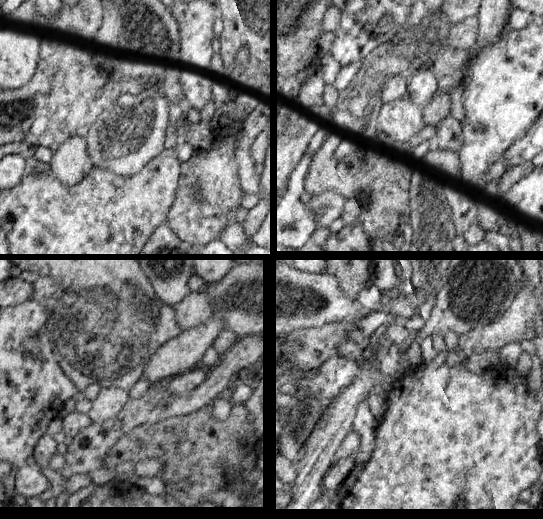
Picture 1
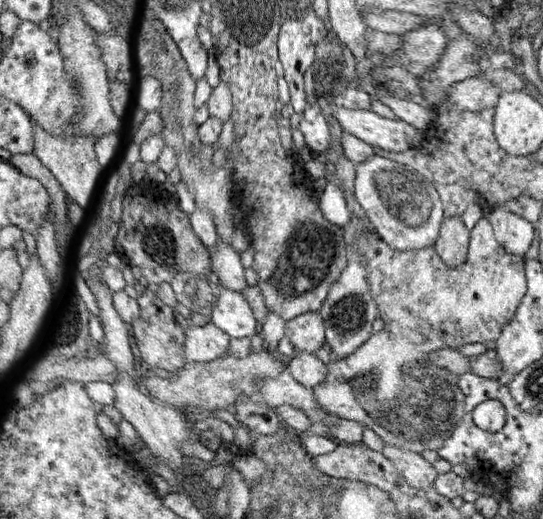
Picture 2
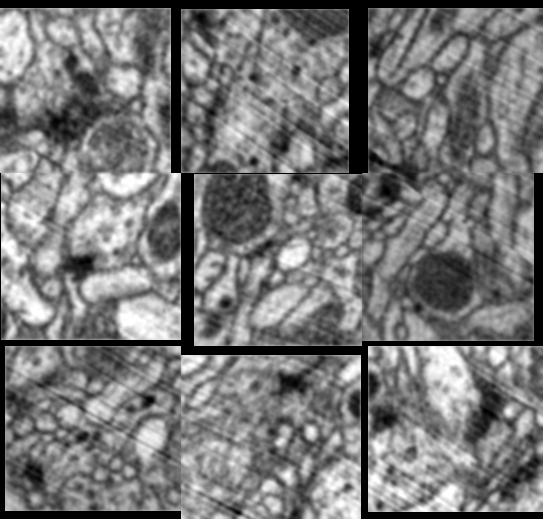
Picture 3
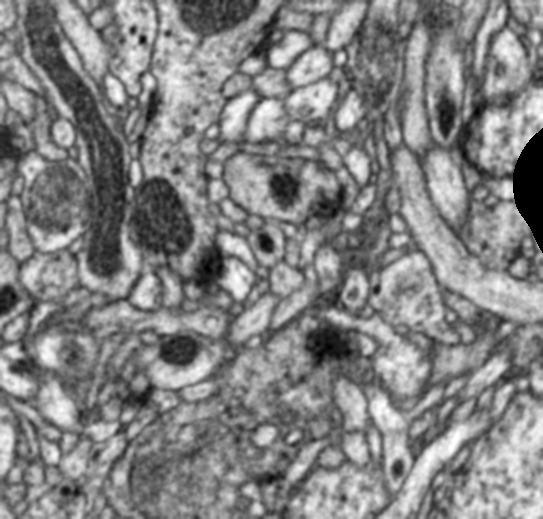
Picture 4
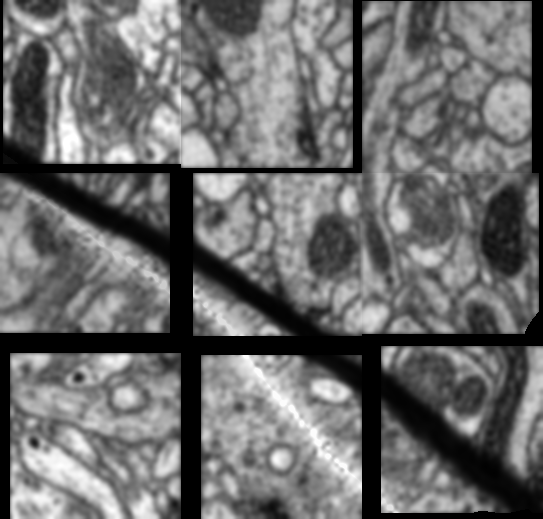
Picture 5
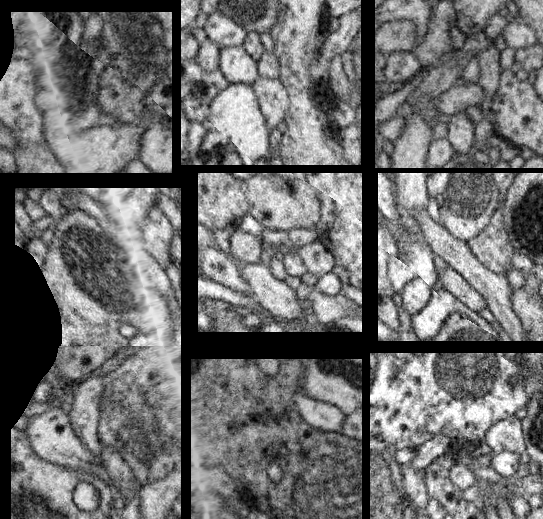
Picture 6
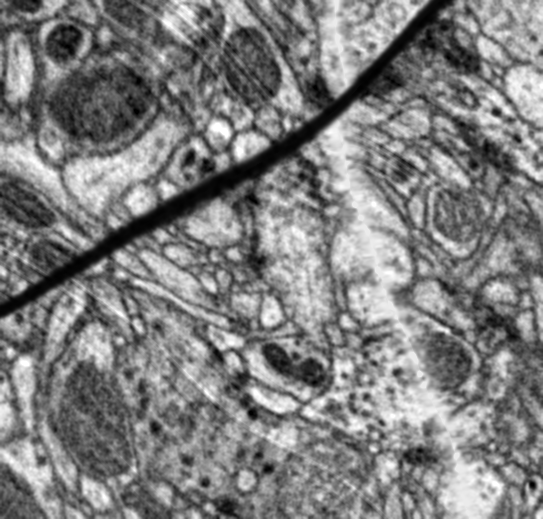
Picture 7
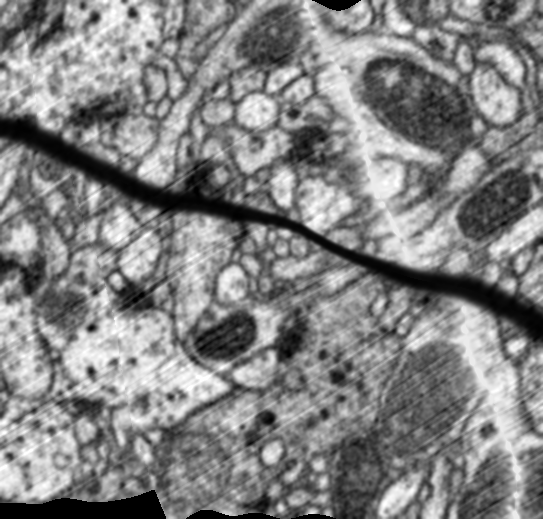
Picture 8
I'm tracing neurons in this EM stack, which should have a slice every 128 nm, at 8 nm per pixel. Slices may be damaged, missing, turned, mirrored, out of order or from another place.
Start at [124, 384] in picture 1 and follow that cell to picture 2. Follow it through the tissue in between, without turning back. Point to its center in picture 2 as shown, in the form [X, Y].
[391, 388]

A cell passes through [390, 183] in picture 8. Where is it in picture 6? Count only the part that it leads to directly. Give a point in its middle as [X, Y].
[159, 146]

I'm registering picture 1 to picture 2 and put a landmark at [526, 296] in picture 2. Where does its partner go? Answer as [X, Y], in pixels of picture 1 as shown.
[2, 229]

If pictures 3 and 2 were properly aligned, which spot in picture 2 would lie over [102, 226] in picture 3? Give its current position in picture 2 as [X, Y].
[423, 292]

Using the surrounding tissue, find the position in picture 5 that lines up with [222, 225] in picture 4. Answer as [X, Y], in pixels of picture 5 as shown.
[267, 268]

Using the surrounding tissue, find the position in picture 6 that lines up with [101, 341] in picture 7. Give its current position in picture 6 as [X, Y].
[153, 370]

